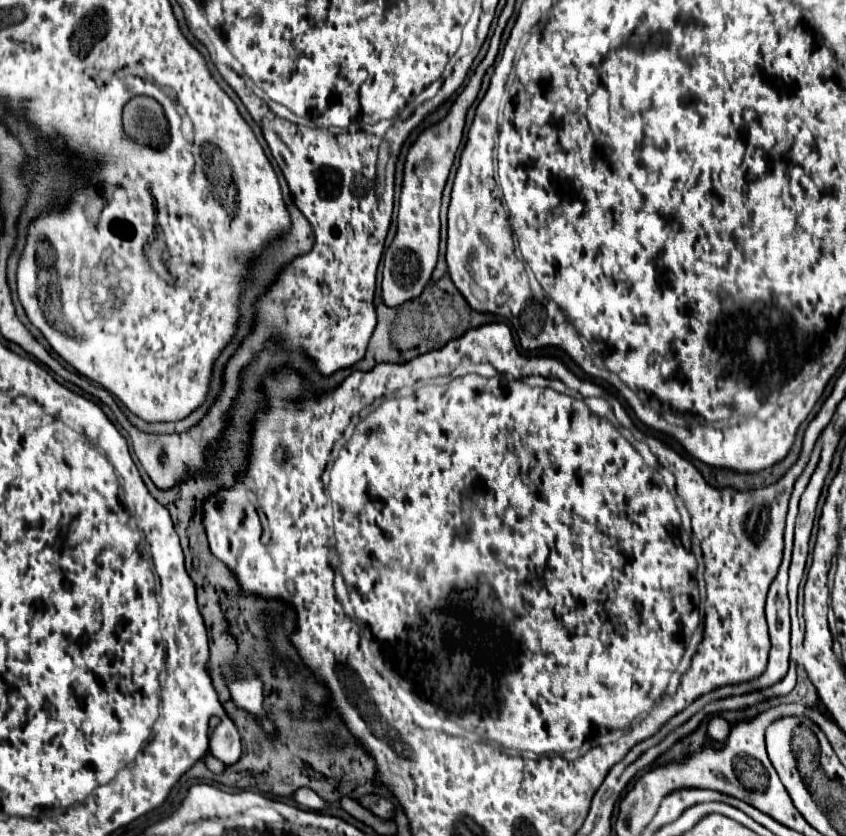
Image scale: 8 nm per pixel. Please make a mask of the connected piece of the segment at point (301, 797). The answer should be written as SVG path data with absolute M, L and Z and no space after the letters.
M299 788L295 794L293 794L295 802L309 808L309 810L321 810L325 806L325 802L311 790L311 788Z

